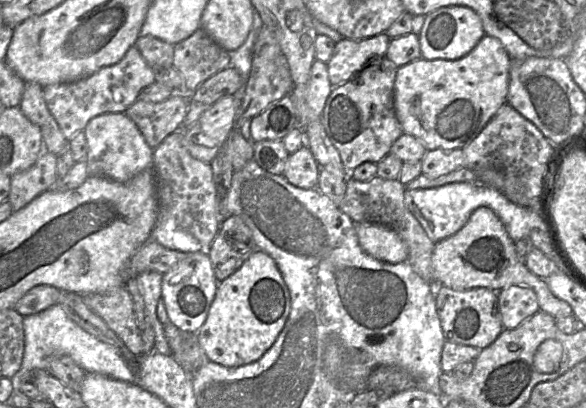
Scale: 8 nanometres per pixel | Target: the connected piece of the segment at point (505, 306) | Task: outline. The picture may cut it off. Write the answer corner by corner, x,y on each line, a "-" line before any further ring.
511,285
498,292
499,311
505,329
514,329
539,310
535,292
528,286

